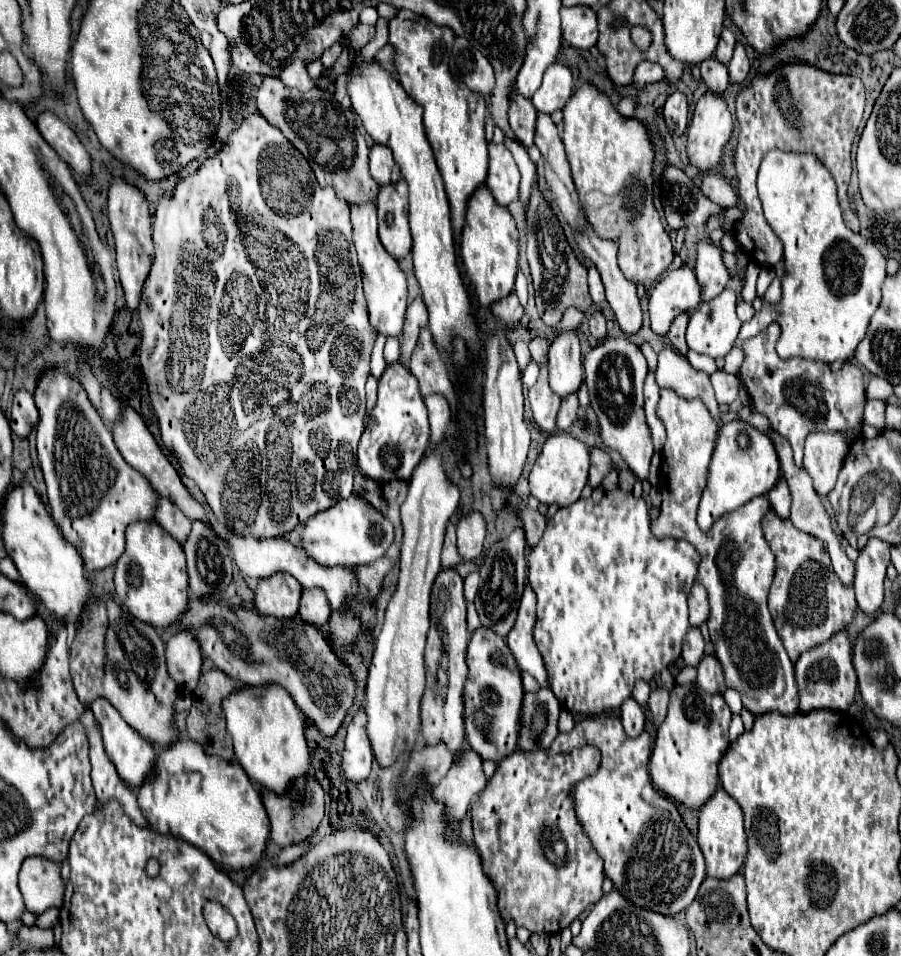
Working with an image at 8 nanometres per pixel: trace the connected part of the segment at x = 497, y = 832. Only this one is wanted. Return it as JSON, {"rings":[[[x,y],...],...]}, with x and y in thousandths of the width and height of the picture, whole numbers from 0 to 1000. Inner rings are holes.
{"rings":[[[646,780],[630,789],[617,791],[610,791],[606,785],[595,785],[595,789],[577,789],[577,785],[573,785],[553,799],[548,812],[542,816],[542,822],[524,843],[526,885],[535,897],[537,912],[550,927],[553,952],[559,964],[568,962],[573,969],[582,969],[588,975],[615,977],[633,969],[633,964],[639,962],[650,948],[661,946],[668,937],[668,897],[642,860],[635,837],[637,822],[657,812],[664,805],[664,799],[666,785],[659,780]],[[533,849],[544,858],[526,860],[526,856],[533,856]]]}

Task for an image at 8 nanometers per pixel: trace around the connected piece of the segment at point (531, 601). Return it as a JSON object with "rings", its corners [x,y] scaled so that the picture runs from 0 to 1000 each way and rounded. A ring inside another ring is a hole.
{"rings":[[[588,613],[582,615],[579,632],[575,638],[575,649],[568,657],[568,661],[562,665],[562,672],[577,697],[577,701],[590,705],[599,718],[608,718],[608,703],[604,701],[604,690],[593,674],[590,659],[595,651],[595,621]]]}

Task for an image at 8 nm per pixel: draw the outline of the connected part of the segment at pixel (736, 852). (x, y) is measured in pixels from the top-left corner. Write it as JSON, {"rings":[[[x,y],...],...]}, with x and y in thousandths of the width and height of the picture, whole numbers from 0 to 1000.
{"rings":[[[801,824],[777,845],[775,851],[775,883],[784,900],[784,916],[788,918],[812,918],[826,904],[828,897],[828,872],[824,864],[824,847],[815,835]]]}

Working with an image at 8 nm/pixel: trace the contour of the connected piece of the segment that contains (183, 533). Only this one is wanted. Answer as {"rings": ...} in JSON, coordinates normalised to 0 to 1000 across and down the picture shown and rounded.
{"rings":[[[175,521],[175,533],[173,533],[173,546],[200,569],[206,567],[209,554],[211,554],[211,544],[200,538],[200,533],[184,521]]]}

